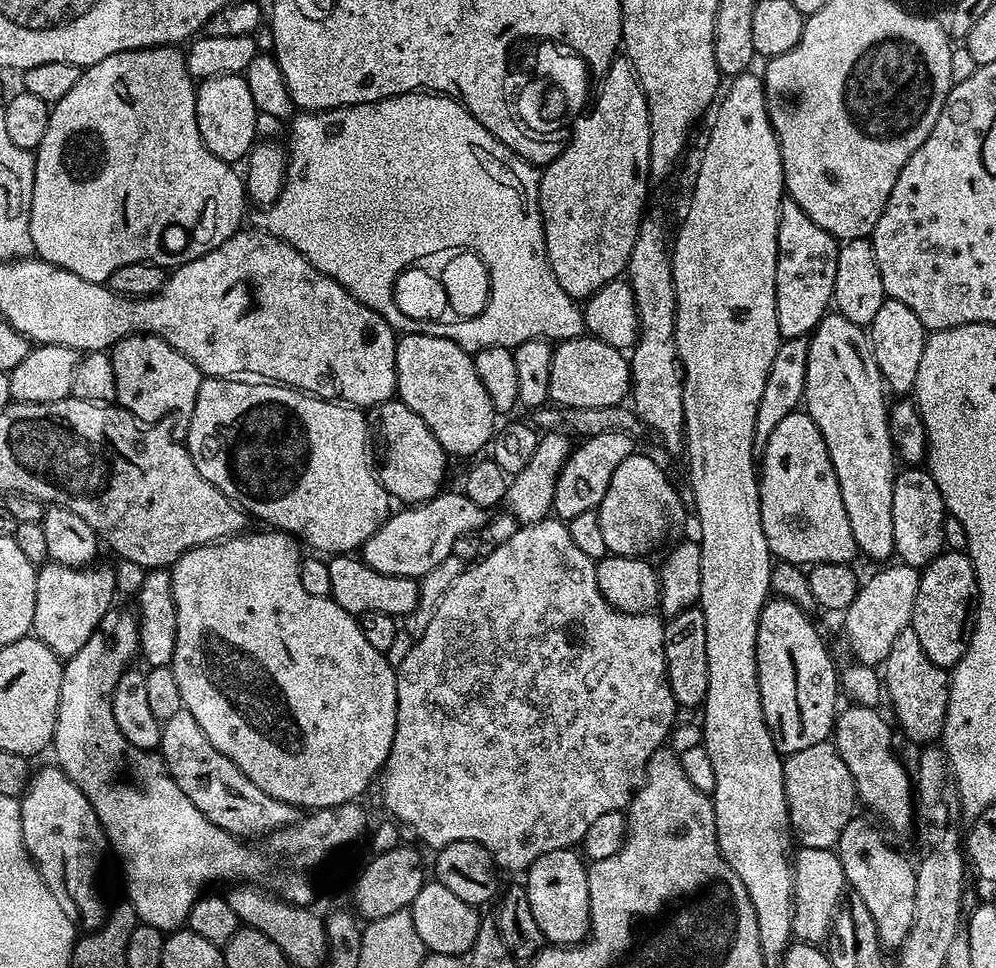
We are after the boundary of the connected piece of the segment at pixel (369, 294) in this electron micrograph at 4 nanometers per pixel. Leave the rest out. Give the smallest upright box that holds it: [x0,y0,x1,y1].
[259,90,585,354]

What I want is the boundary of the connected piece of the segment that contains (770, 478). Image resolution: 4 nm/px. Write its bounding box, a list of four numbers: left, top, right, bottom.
[758,411,858,566]

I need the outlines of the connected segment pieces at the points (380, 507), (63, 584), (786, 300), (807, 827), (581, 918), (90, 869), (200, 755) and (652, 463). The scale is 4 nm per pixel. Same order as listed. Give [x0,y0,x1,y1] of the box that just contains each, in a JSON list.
[[186,378,390,554],[32,562,116,658],[776,222,840,340],[784,740,858,849],[526,848,590,946],[19,766,106,930],[158,708,297,838],[598,454,684,557]]

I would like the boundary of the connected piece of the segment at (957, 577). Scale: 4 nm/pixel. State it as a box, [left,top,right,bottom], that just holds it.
[911,550,980,669]

